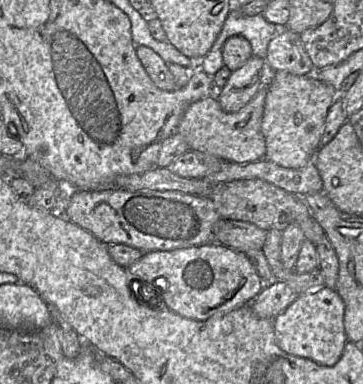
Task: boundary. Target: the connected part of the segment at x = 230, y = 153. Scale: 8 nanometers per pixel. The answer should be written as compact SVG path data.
M263 85L242 109L234 113L224 112L214 95L200 99L186 109L177 132L184 137L189 150L204 152L236 164L262 160L266 143L261 124L267 91L268 86Z

